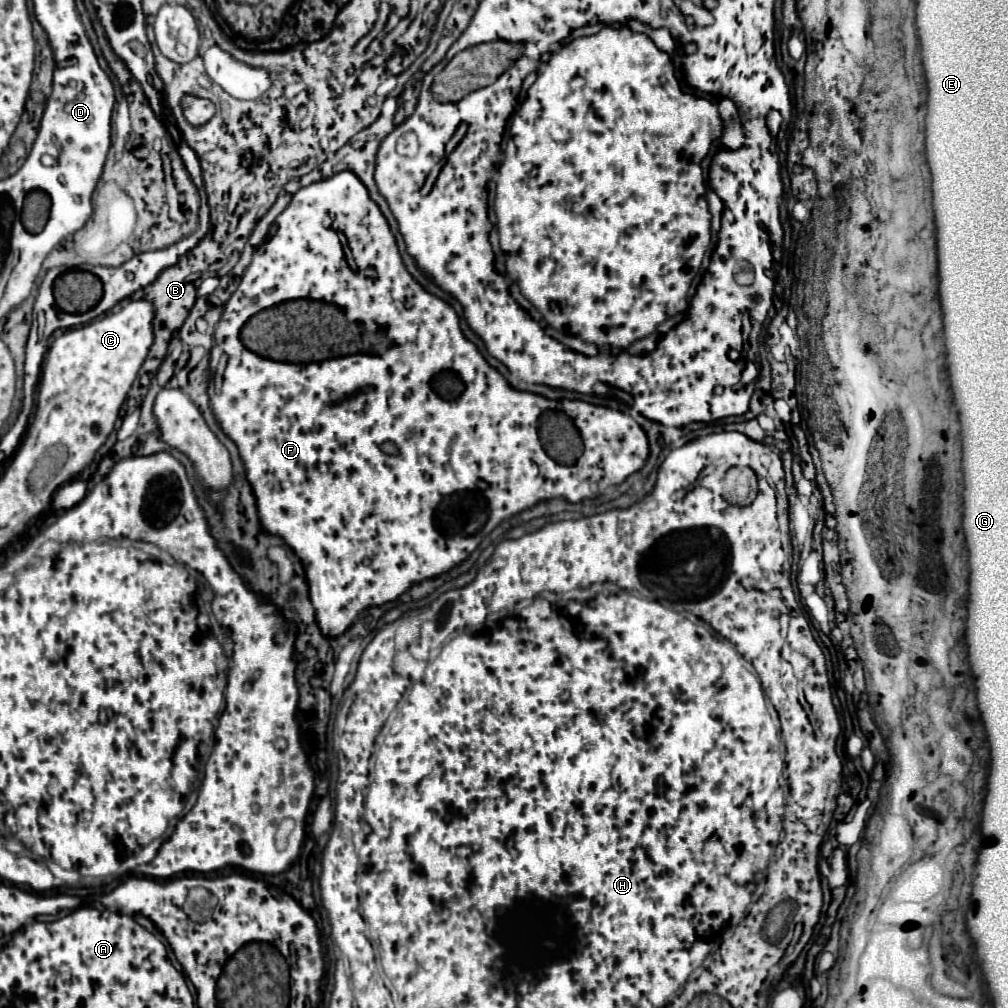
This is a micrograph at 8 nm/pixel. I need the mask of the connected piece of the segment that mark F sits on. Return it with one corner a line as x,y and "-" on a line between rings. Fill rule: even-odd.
344,170
334,178
298,190
286,210
276,218
276,224
276,234
266,242
262,256
260,248
254,252
252,264
242,276
238,290
226,302
216,326
209,367
222,354
228,356
228,364
222,388
214,390
214,384
210,384
208,394
216,420
242,454
246,478
250,478
254,496
258,498
262,526
270,534
282,534
306,566
306,580
310,582
312,602
318,610
318,626
322,624
326,636
340,636
358,620
364,608
392,602
412,584
444,574
466,560
474,546
478,546
478,524
494,524
494,500
500,502
498,526
504,518
532,508
540,500
566,498
580,502
584,498
596,498
608,486
624,482
644,466
650,448
640,424
620,410
584,400
560,402
562,410
568,406
566,412
580,430
584,444
582,456
566,466
542,450
536,424
542,408
554,408
554,400
550,404
540,394
514,390
462,334
454,308
426,292
412,278
400,258
388,220
354,172
-
324,216
332,218
330,228
324,226
-
338,232
346,234
356,268
346,262
-
298,298
336,304
350,320
360,320
368,328
388,326
388,334
396,346
376,356
354,354
310,364
276,362
248,352
238,338
248,318
282,300
-
440,370
460,372
466,390
458,402
448,402
432,394
430,380
-
384,442
394,442
398,454
384,454
380,450
-
364,558
370,560
368,566
362,566

